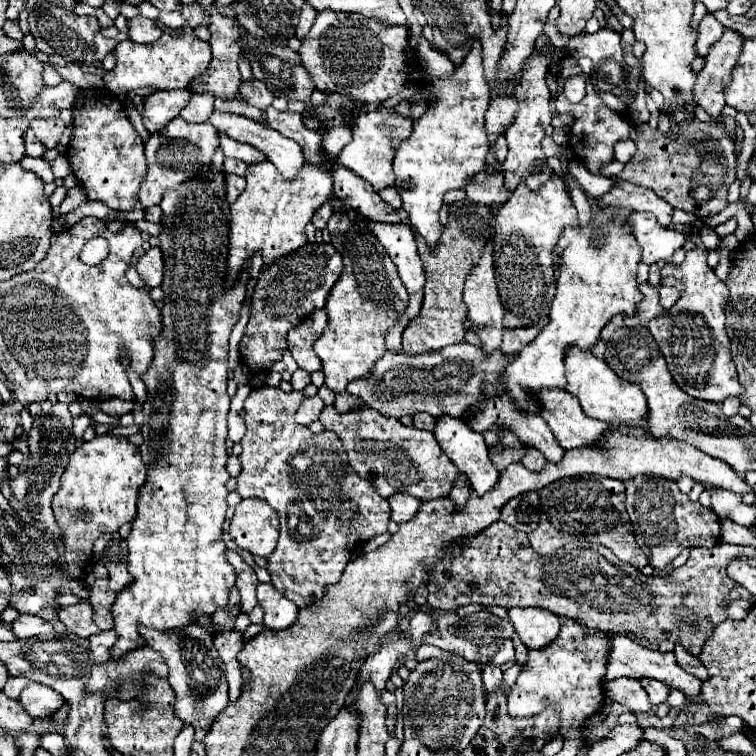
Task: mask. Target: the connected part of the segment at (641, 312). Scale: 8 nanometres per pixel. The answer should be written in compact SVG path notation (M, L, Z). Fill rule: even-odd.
M643 282L641 290L643 290L645 298L637 304L637 308L635 308L635 312L631 316L625 316L627 326L631 326L631 324L647 324L653 316L663 312L663 308L659 304L659 290L657 290L657 286L651 286L649 282Z

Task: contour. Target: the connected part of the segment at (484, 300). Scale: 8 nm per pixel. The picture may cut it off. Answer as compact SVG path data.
M491 240L485 244L483 254L479 262L473 266L469 276L465 278L465 290L463 290L463 300L469 308L469 318L473 324L477 324L475 334L483 340L483 350L497 350L501 346L501 336L503 336L503 304L497 294L497 284L495 284L495 272L493 272L493 244Z

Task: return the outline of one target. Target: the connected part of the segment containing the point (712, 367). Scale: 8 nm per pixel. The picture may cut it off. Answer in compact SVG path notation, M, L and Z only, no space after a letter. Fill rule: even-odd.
M701 248L687 252L683 264L667 264L665 274L681 280L685 290L673 306L673 314L663 312L657 318L657 328L653 328L651 320L649 330L667 360L673 380L683 392L705 402L721 404L729 396L741 396L743 388L737 380L737 370L729 354L729 338L725 330L725 304L729 290L707 266L707 252Z

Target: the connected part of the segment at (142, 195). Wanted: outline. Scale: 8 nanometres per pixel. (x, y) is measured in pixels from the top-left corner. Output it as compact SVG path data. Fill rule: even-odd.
M181 116L173 118L163 130L151 134L149 140L145 142L145 158L147 158L149 170L139 190L139 202L145 208L155 206L161 202L165 190L179 186L181 182L185 182L185 178L201 174L201 170L205 170L205 166L211 164L211 156L217 146L219 146L219 136L217 136L217 130L209 126L209 122L191 124L191 122L185 122Z

